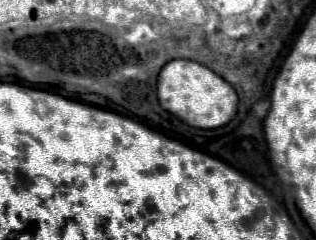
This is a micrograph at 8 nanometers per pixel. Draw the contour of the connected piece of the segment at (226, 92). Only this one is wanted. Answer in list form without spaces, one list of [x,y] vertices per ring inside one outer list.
[[[173,59],[159,71],[157,97],[165,111],[199,129],[217,129],[227,125],[235,117],[239,101],[235,89],[223,77],[191,59]]]

